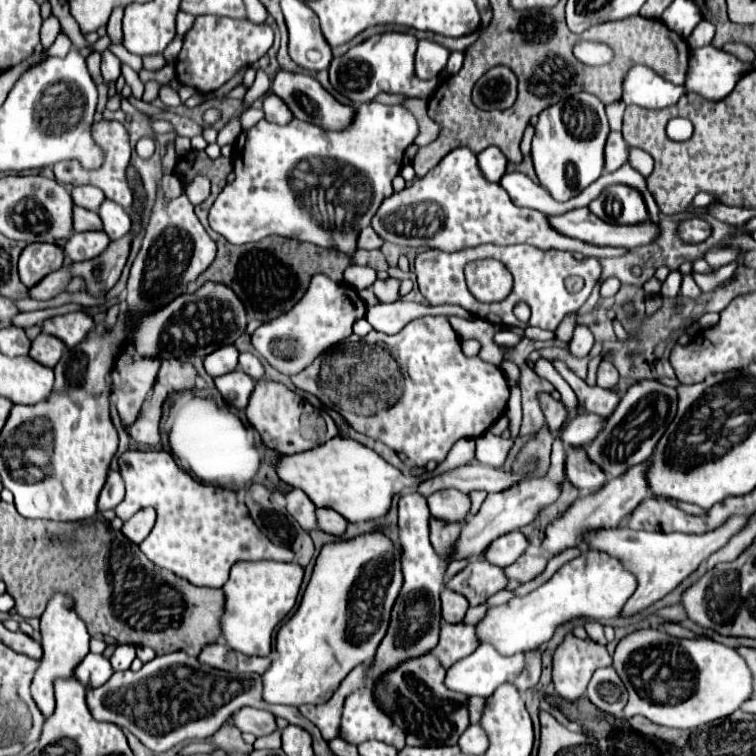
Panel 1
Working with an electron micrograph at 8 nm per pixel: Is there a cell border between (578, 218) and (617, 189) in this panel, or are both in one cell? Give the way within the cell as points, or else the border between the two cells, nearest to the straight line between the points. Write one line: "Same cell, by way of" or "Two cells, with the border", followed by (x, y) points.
Two cells, with the border (588, 207), (591, 213), (594, 213), (599, 219), (607, 221), (607, 223), (623, 225), (641, 224), (649, 218)

